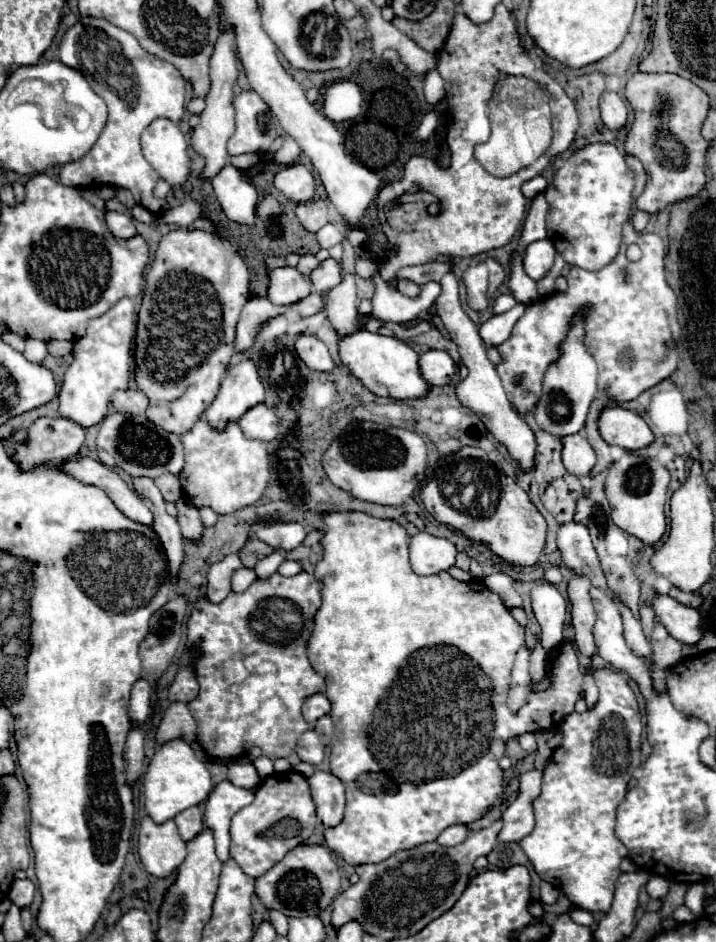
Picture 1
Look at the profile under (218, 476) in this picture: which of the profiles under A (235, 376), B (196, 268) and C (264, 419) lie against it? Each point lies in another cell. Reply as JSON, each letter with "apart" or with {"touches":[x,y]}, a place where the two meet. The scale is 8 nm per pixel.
{"A":{"touches":[216,427]},"B":{"touches":[192,425]},"C":{"touches":[248,437]}}

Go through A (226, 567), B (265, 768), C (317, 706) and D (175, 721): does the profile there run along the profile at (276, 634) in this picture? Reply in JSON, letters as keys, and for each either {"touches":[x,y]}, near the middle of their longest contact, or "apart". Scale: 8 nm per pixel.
{"A":{"touches":[219,602]},"B":{"touches":[267,756]},"C":{"touches":[303,704]},"D":{"touches":[193,719]}}

